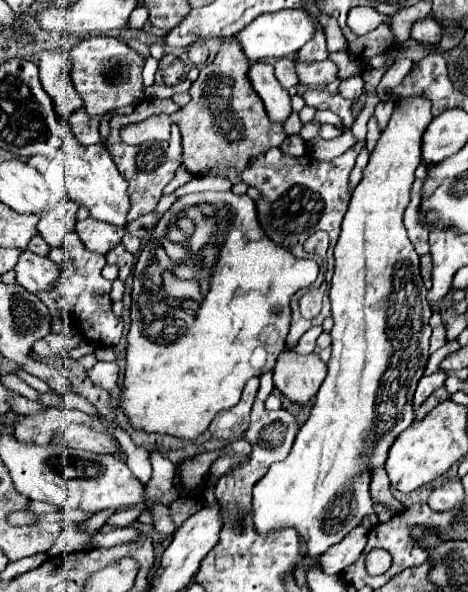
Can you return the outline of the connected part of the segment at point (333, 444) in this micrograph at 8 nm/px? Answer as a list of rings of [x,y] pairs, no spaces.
[[[423,96],[403,98],[395,104],[393,116],[369,158],[363,180],[351,196],[335,246],[335,272],[329,290],[335,324],[331,328],[333,354],[327,362],[327,378],[289,456],[273,464],[253,488],[253,522],[257,532],[267,534],[287,526],[295,528],[305,540],[307,556],[317,564],[327,548],[341,542],[351,528],[361,524],[363,516],[373,512],[369,496],[371,466],[385,464],[395,438],[415,420],[413,394],[429,360],[431,308],[419,274],[419,256],[403,226],[403,212],[409,204],[415,168],[421,164],[421,136],[431,120],[431,102]]]

